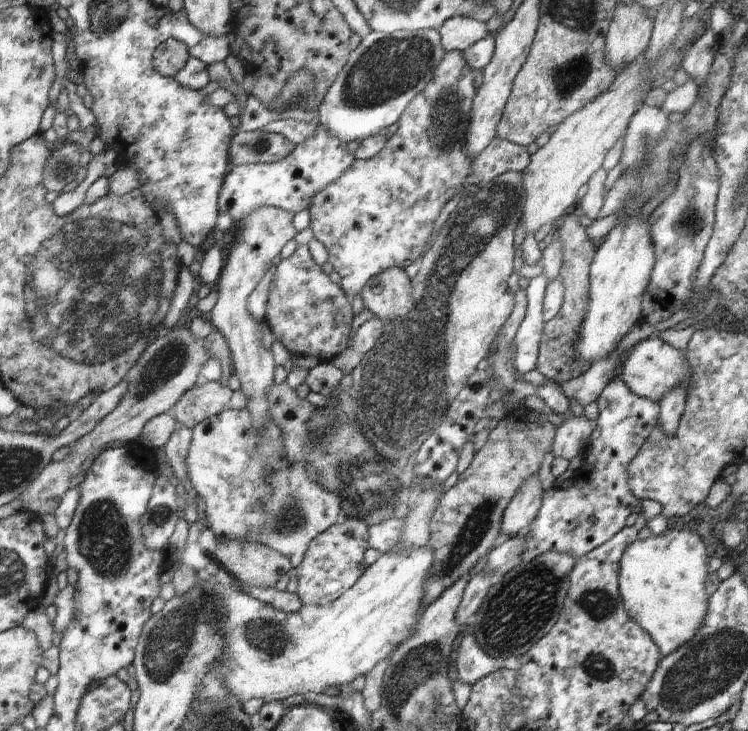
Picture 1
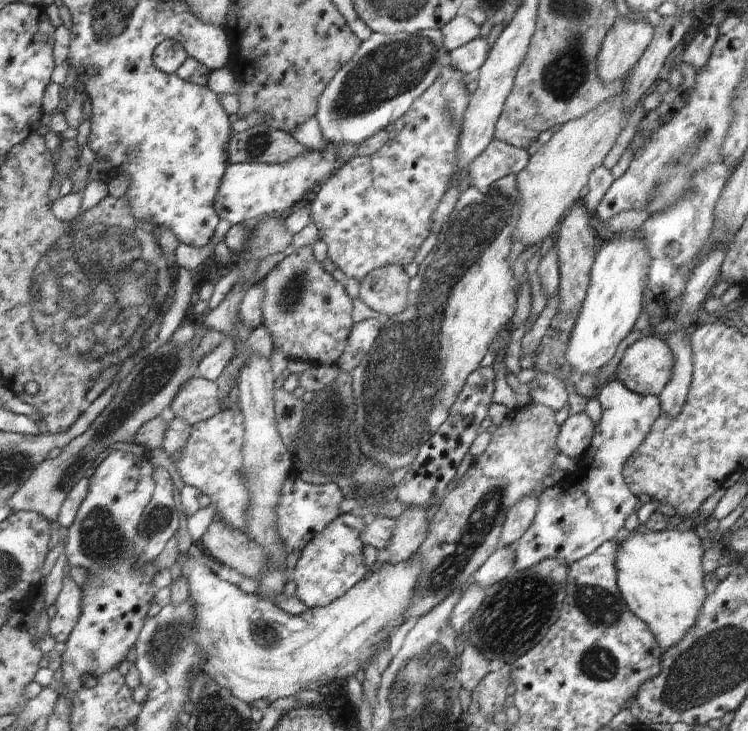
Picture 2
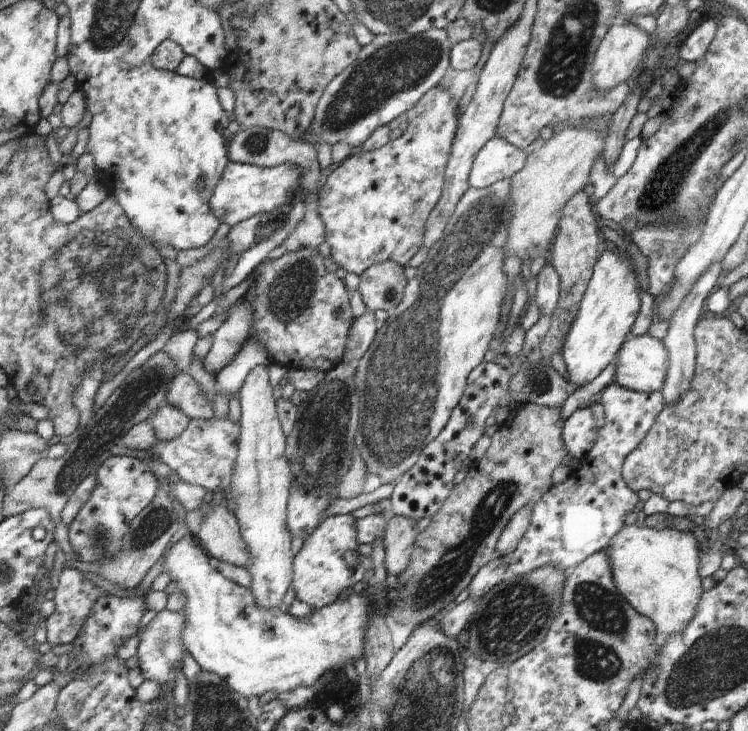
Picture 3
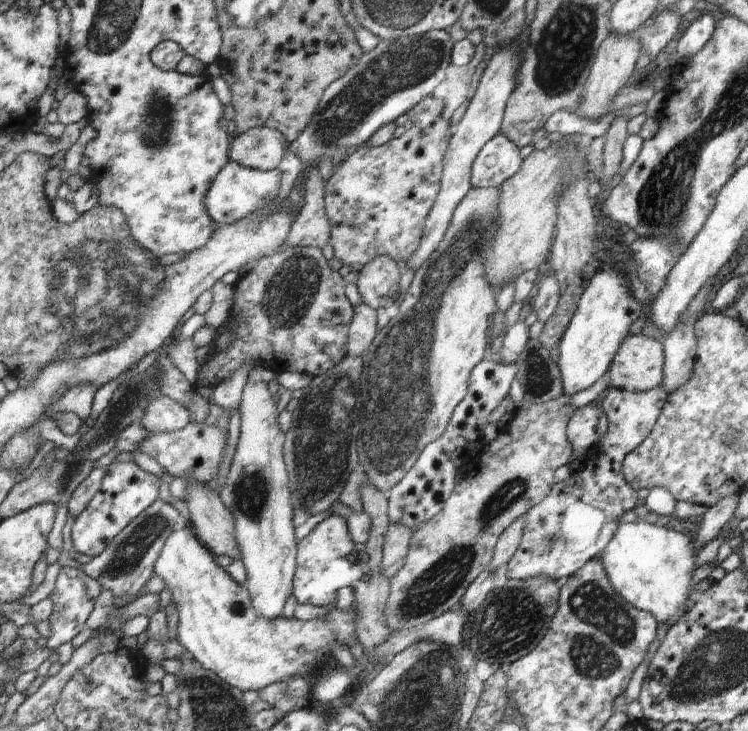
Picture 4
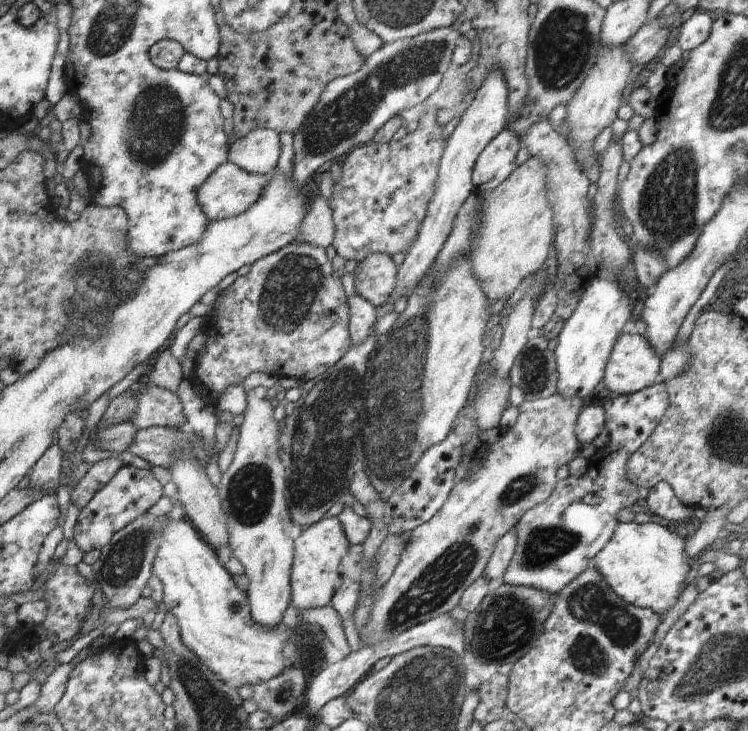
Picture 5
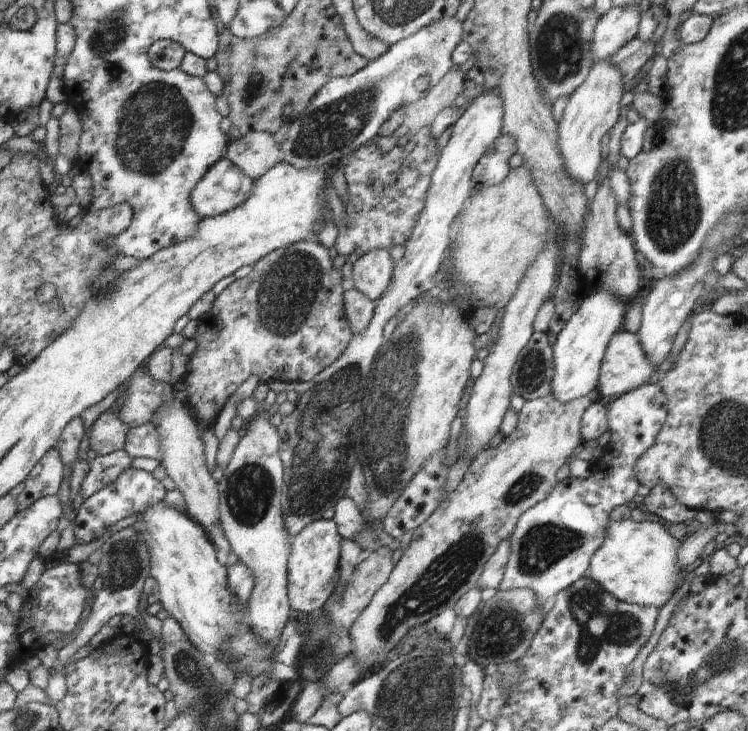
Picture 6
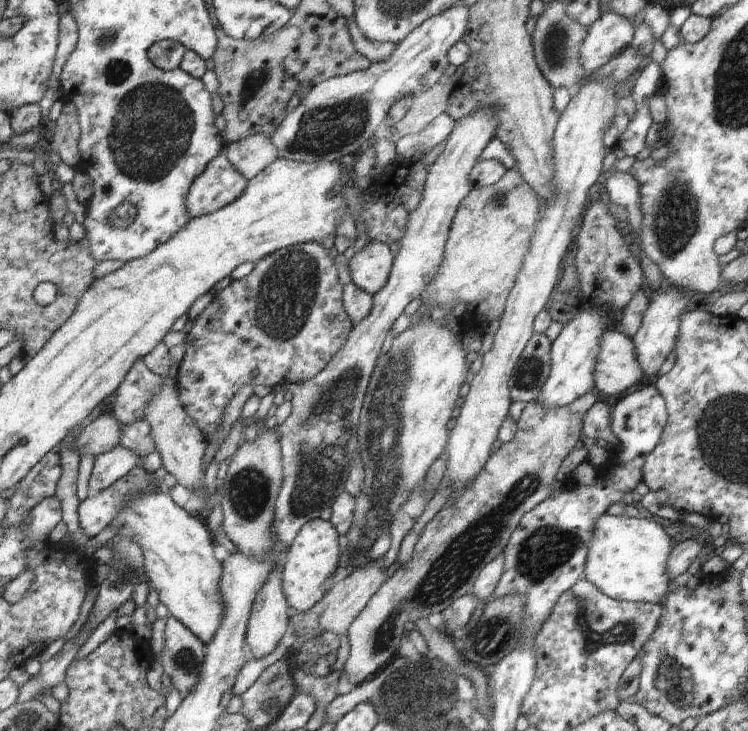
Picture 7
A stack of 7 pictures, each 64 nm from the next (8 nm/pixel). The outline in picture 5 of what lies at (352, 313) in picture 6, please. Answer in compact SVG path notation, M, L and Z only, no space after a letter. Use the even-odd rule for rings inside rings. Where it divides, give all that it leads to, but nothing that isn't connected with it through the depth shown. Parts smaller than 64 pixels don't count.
M358 293L347 300L348 312L350 312L348 330L351 346L354 346L354 344L362 344L370 336L372 328L375 328L374 324L378 322L379 308L372 306Z

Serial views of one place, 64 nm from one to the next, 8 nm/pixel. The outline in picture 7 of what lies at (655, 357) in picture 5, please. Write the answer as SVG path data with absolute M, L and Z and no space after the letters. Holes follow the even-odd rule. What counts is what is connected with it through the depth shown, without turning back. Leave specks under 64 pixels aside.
M612 328L600 338L600 350L594 366L594 387L601 397L620 394L644 382L645 375L636 358L632 338Z

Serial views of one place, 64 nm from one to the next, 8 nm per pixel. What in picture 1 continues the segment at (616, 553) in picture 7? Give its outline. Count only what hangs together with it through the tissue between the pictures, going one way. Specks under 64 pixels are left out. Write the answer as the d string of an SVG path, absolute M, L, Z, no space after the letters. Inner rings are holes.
M669 530L645 540L636 539L620 559L619 591L626 612L650 634L664 657L696 636L708 612L709 596L704 582L710 558L706 544L695 532Z

